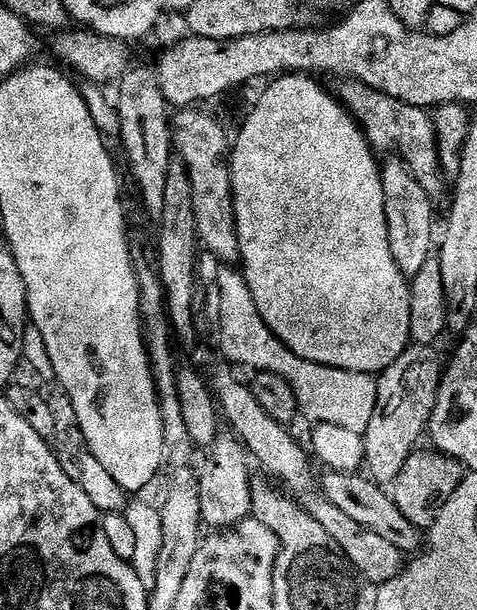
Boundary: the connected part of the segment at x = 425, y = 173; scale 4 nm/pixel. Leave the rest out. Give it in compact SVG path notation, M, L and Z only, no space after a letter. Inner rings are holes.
M348 77L340 82L343 83L340 84L339 90L337 89L337 97L354 116L356 122L362 126L363 135L371 145L372 151L398 152L409 169L417 176L417 184L421 184L421 188L429 192L432 200L439 200L443 194L445 175L439 159L434 117L424 107L398 102L396 98L390 98L389 95L382 94L380 90L375 90L356 78Z

